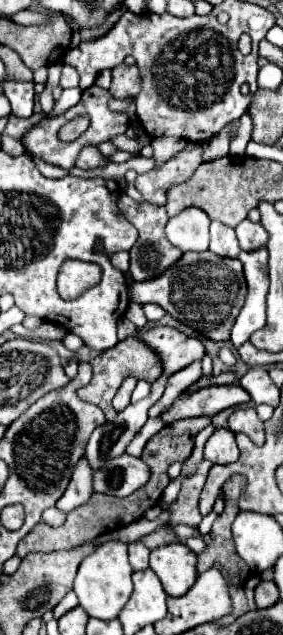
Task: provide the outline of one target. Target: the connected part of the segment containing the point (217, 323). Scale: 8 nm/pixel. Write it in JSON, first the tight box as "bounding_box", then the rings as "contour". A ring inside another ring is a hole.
{"bounding_box":[129,252,247,342],"contour":[[[185,252],[161,276],[145,282],[131,282],[129,296],[137,304],[157,304],[175,320],[187,324],[199,334],[225,342],[229,340],[233,322],[243,308],[247,296],[247,282],[243,266],[237,258],[221,258],[213,252]]]}

